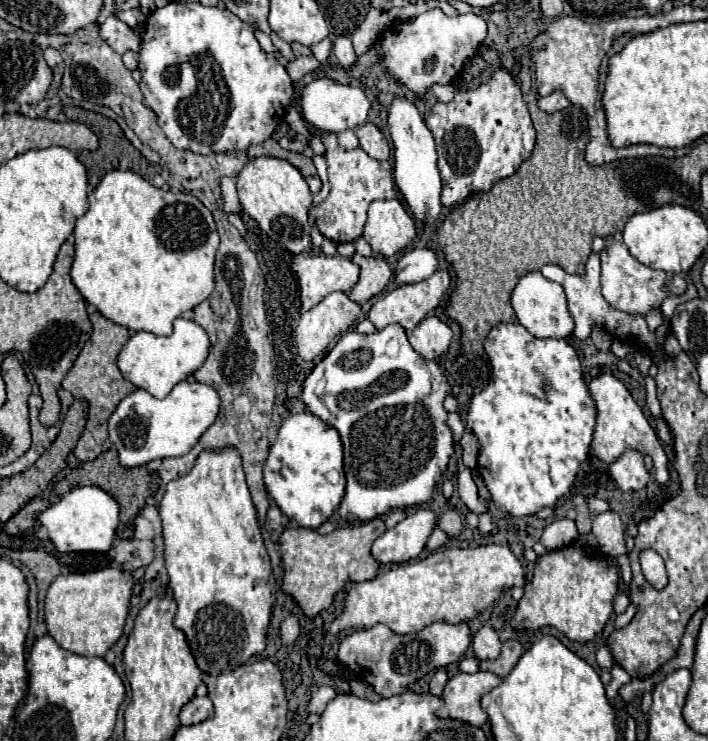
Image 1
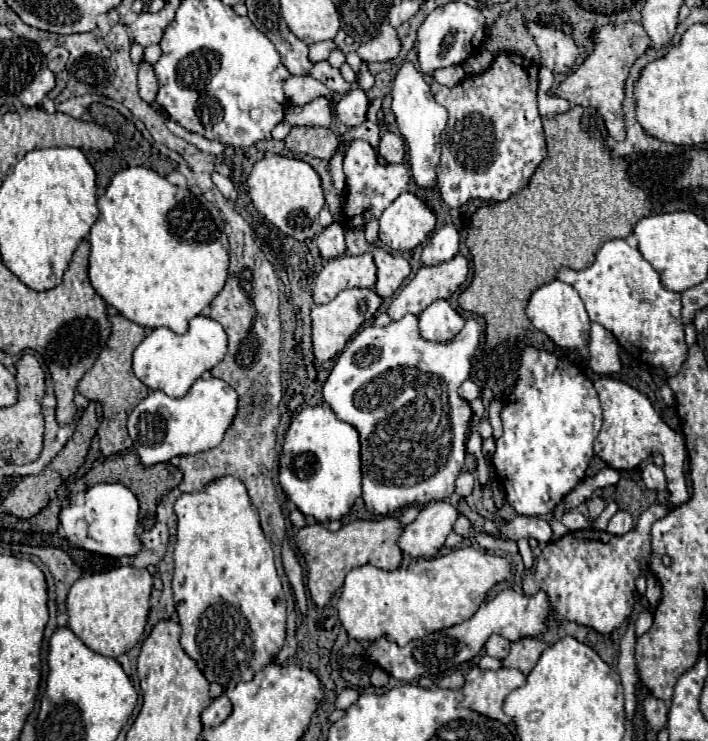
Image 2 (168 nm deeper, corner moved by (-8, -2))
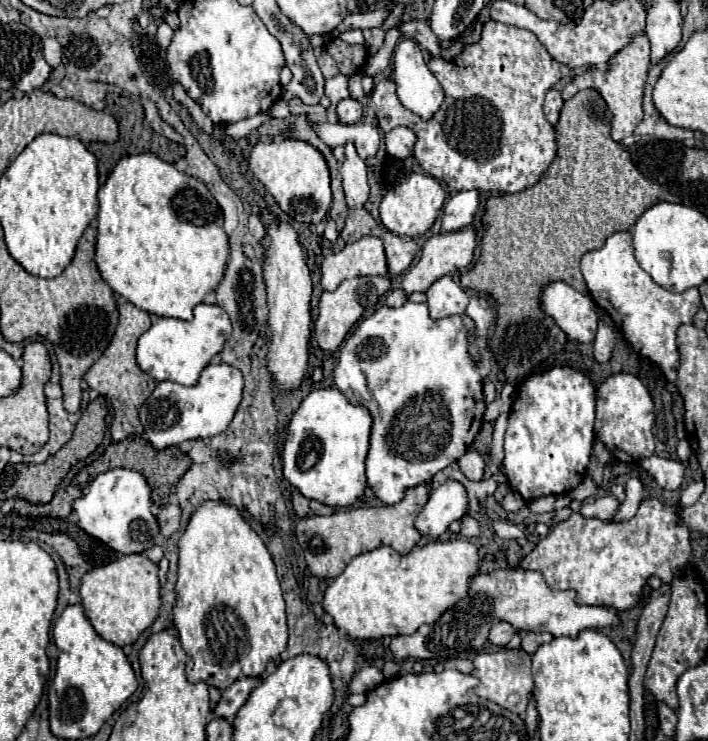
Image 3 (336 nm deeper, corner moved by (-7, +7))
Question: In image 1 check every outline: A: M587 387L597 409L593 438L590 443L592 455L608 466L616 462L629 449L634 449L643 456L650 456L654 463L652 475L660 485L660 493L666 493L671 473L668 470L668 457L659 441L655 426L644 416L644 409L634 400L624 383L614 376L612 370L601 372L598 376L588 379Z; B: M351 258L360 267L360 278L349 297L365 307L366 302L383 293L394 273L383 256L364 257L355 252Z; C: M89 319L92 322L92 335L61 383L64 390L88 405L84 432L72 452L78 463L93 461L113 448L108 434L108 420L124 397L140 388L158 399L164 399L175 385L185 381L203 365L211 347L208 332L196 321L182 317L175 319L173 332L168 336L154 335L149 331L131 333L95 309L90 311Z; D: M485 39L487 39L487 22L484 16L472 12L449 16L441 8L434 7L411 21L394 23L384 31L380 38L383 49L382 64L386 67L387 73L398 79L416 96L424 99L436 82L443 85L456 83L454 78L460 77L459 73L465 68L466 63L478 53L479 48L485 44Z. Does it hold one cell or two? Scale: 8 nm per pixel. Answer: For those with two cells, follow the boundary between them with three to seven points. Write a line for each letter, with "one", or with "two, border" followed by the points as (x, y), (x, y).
A: one
B: one
C: two, border (132, 333), (121, 346), (116, 357), (116, 363), (121, 374), (136, 388)
D: one

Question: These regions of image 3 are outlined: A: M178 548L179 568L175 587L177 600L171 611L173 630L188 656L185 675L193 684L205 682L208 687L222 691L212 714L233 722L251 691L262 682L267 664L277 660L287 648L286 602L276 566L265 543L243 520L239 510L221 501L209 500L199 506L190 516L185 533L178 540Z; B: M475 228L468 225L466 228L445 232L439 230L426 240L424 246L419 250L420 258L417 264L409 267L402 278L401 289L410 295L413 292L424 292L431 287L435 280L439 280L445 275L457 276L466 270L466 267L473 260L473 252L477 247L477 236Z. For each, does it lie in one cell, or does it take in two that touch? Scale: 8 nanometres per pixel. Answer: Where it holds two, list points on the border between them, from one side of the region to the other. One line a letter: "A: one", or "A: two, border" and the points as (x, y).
A: two, border (261, 677), (239, 678), (222, 691)
B: one

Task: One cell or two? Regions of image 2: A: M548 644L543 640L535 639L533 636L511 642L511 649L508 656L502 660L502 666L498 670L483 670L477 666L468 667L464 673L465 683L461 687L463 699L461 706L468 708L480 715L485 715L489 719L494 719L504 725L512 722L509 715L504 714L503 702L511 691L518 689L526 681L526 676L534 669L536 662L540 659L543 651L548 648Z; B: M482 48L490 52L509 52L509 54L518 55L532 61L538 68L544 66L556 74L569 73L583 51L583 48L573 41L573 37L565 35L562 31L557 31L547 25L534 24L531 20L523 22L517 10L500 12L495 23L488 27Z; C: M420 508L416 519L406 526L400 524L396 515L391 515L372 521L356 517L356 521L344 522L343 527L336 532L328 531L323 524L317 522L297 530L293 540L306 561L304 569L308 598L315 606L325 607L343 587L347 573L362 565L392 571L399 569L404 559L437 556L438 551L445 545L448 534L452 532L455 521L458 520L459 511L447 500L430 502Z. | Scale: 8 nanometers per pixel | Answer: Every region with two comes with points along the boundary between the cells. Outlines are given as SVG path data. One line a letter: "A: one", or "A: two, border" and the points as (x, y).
A: two, border (501, 668), (517, 668), (525, 676)
B: two, border (525, 22), (526, 30), (535, 41), (539, 50), (540, 62), (543, 65)
C: two, border (403, 526), (396, 543), (404, 558)

